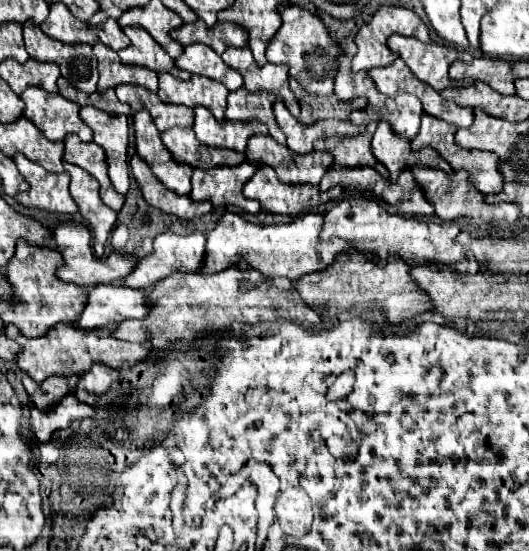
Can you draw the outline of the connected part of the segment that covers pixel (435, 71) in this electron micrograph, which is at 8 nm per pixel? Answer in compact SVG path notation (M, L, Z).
M399 34L391 36L387 44L389 44L391 52L399 54L405 60L409 70L419 80L427 82L437 92L451 86L451 78L449 78L447 70L455 60L463 60L466 63L471 63L473 60L473 56L469 52L459 52L453 46L435 44L435 42L423 44L415 38L407 38L407 36L399 36Z

